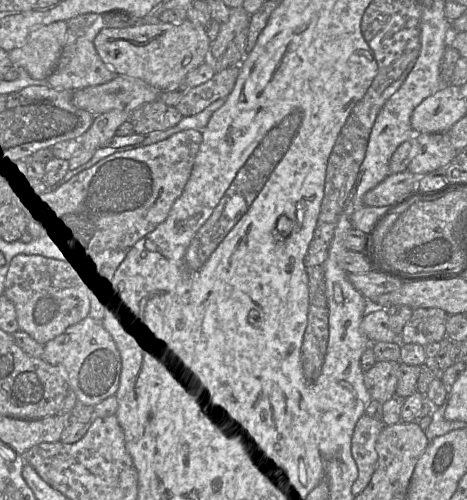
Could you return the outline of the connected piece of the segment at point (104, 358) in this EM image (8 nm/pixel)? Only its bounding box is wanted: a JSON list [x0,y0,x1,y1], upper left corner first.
[42,316,121,407]

